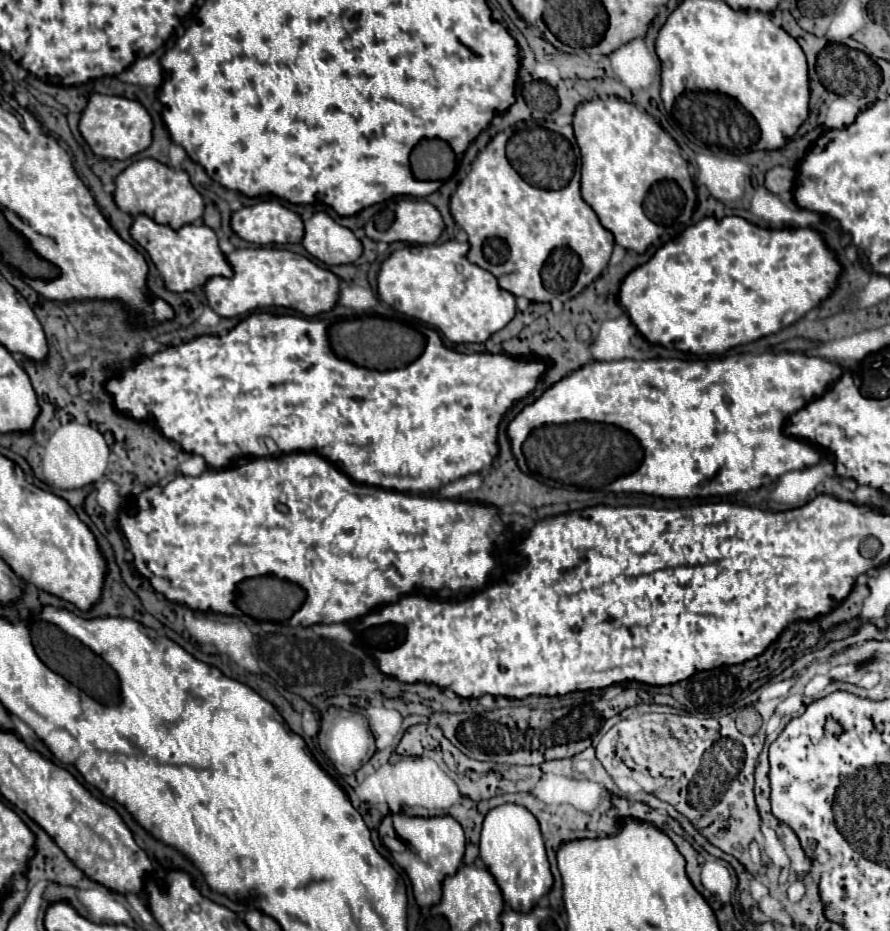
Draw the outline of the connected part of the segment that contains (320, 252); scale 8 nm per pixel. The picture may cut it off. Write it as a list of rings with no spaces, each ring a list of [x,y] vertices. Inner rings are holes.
[[[325,212],[313,214],[305,220],[303,248],[327,266],[351,264],[361,256],[361,242],[349,228],[339,226]]]

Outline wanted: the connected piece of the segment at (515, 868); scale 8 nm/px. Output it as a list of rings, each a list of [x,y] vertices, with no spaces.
[[[501,804],[487,812],[481,828],[481,858],[487,870],[493,872],[509,908],[533,908],[553,884],[539,822],[525,806]]]

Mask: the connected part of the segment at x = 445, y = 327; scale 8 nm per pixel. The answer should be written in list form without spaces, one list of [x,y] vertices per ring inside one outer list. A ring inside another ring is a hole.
[[[455,240],[433,244],[433,246],[403,246],[389,254],[389,258],[381,264],[377,274],[377,292],[379,298],[395,308],[397,312],[403,312],[411,318],[417,318],[425,324],[435,326],[443,332],[443,336],[453,344],[463,342],[485,342],[491,334],[505,328],[513,316],[515,316],[515,296],[501,290],[495,276],[481,270],[477,264],[471,264],[467,256],[469,244],[461,244]]]

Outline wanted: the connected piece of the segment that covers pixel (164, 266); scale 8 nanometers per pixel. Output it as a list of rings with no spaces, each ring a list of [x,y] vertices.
[[[139,214],[133,218],[129,230],[131,238],[149,252],[153,264],[161,274],[165,288],[171,292],[193,290],[197,286],[203,286],[213,276],[225,276],[225,278],[233,276],[233,270],[229,268],[223,252],[219,250],[215,232],[205,224],[187,224],[179,230],[173,230],[169,226],[157,224],[153,218],[145,214]]]

